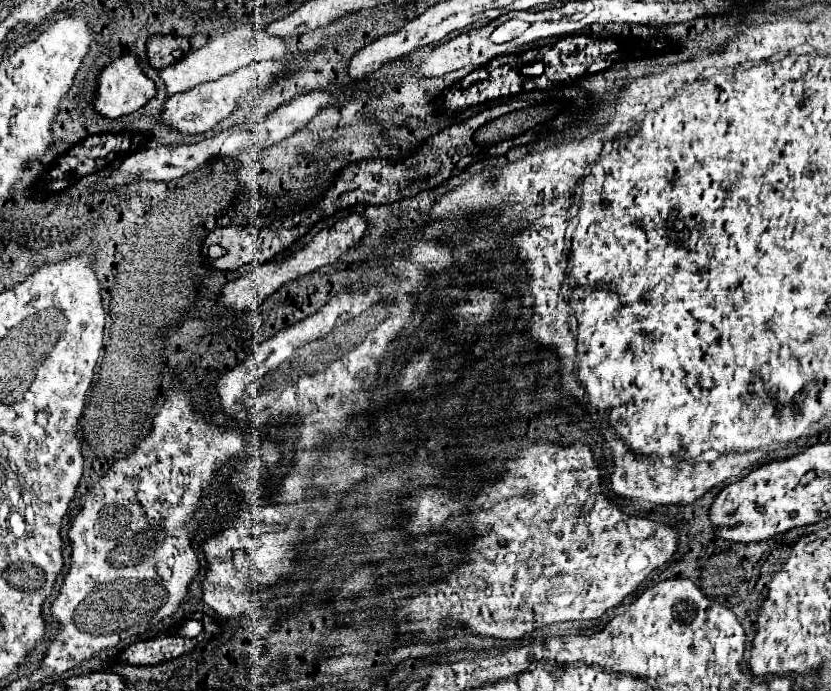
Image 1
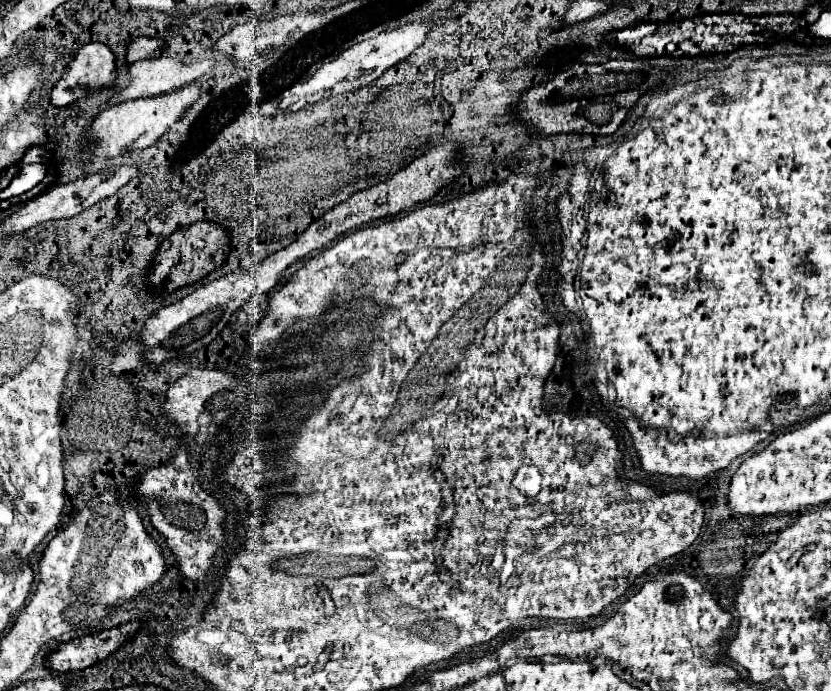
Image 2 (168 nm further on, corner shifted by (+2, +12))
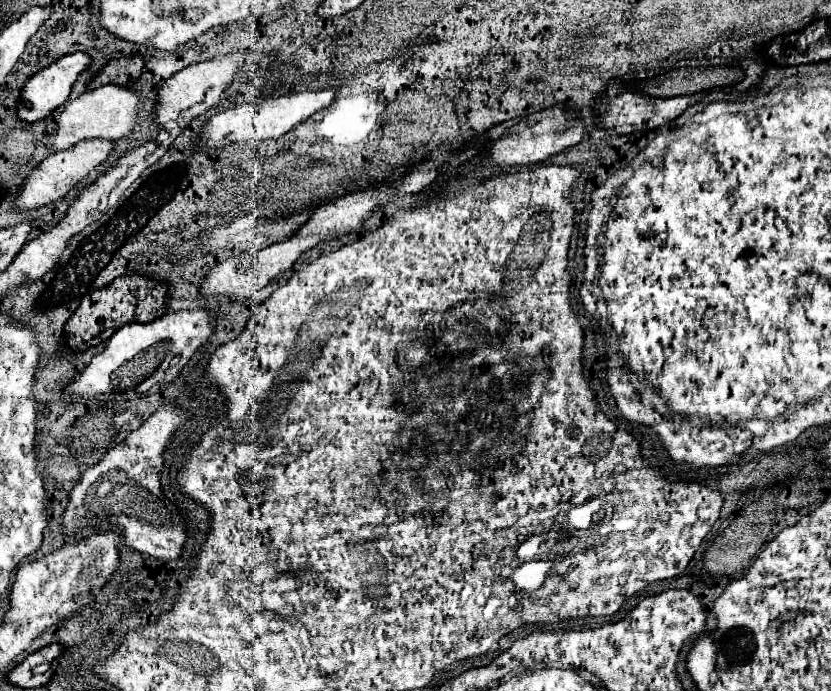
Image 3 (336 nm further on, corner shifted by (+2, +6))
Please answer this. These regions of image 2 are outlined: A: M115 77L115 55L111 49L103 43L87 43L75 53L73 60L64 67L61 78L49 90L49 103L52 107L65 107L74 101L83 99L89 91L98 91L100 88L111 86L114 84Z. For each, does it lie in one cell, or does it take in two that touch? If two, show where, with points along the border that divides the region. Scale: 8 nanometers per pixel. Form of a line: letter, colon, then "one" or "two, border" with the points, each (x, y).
A: one

